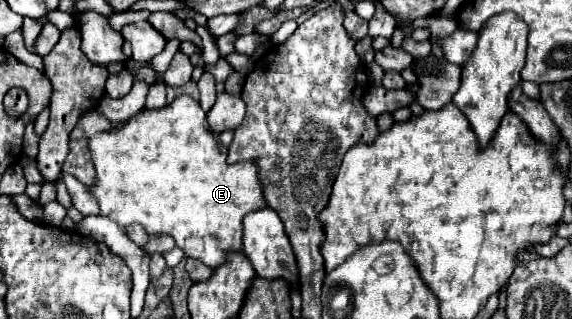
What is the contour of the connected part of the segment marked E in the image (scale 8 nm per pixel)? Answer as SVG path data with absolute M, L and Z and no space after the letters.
M189 95L177 97L165 109L143 109L111 133L97 133L89 141L89 149L97 171L93 195L99 201L101 215L113 219L119 227L137 221L149 235L171 235L187 257L199 259L207 267L219 267L227 253L241 251L243 217L267 207L255 161L229 165L227 149L221 149L207 125L203 109Z

